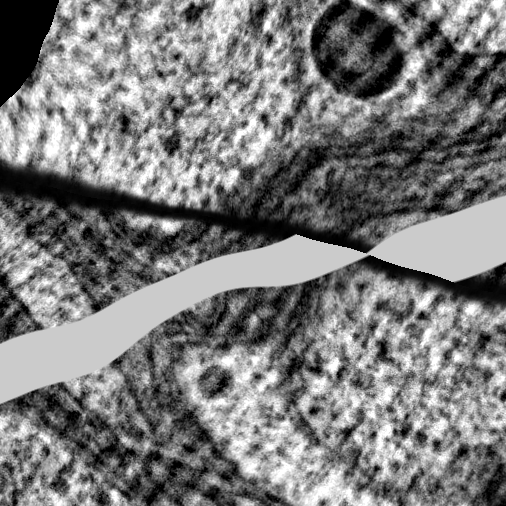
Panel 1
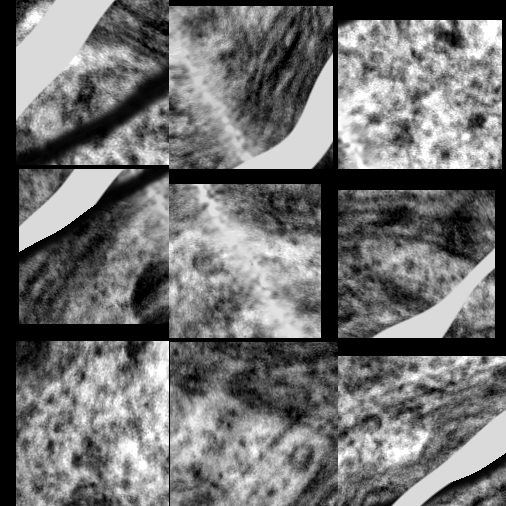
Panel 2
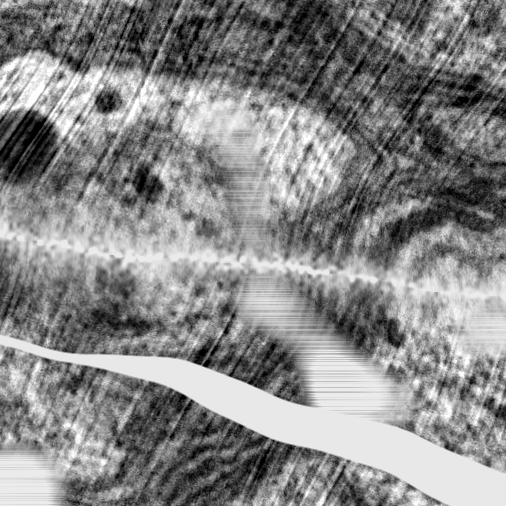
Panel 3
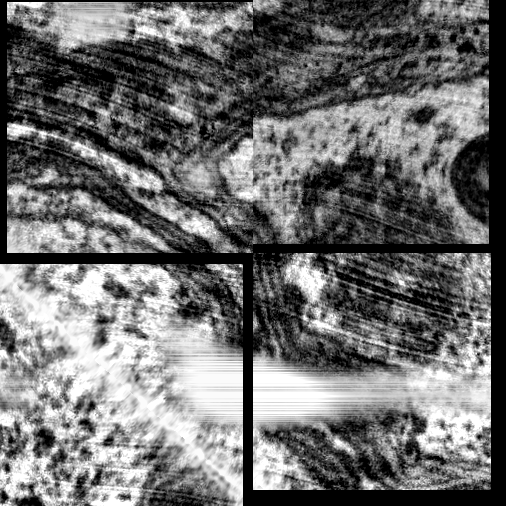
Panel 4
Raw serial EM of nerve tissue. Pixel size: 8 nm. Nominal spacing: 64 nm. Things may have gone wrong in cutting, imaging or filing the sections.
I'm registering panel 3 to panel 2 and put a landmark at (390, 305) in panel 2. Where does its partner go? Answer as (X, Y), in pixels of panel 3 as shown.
(425, 158)

